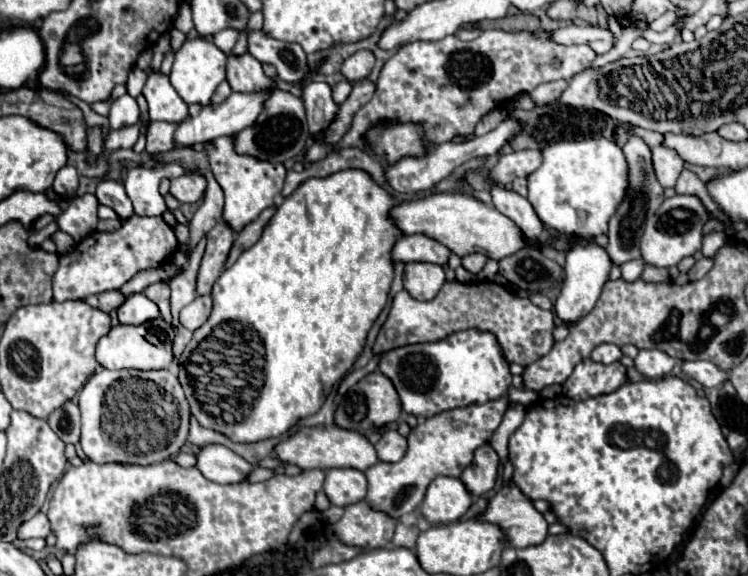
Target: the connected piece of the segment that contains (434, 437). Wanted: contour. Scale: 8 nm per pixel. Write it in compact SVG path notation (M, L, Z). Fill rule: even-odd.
M503 396L487 404L447 410L447 412L441 412L439 416L419 422L419 426L413 428L411 434L407 436L409 448L407 448L407 454L399 462L395 464L377 462L365 472L369 480L365 502L371 504L371 508L389 514L395 520L399 520L403 514L413 512L415 508L421 506L425 490L433 478L461 476L461 472L471 464L473 452L491 440L507 408L509 408L509 400L507 396Z

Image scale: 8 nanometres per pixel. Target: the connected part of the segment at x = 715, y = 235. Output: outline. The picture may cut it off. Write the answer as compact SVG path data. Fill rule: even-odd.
M711 232L703 238L703 256L705 258L713 258L715 252L727 242L727 234L725 232Z

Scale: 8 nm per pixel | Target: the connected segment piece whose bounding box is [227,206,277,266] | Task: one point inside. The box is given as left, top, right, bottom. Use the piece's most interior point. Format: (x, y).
(250, 234)

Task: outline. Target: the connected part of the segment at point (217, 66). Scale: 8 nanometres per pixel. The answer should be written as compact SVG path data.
M197 37L185 40L181 50L175 54L173 70L171 70L171 84L177 90L177 94L187 102L187 104L201 104L209 106L211 96L215 94L217 86L225 80L225 64L227 56L207 38Z

